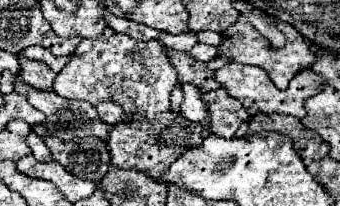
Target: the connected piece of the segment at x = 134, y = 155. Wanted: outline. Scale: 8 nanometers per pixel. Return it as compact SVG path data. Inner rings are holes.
M105 32L95 40L81 40L71 60L57 74L53 90L59 96L83 100L94 106L113 98L127 112L135 110L135 120L115 126L109 136L111 164L124 170L147 170L156 181L163 182L161 176L170 164L193 146L199 146L205 138L199 122L187 122L179 112L169 110L169 92L175 84L177 70L159 42L137 42L125 34Z

